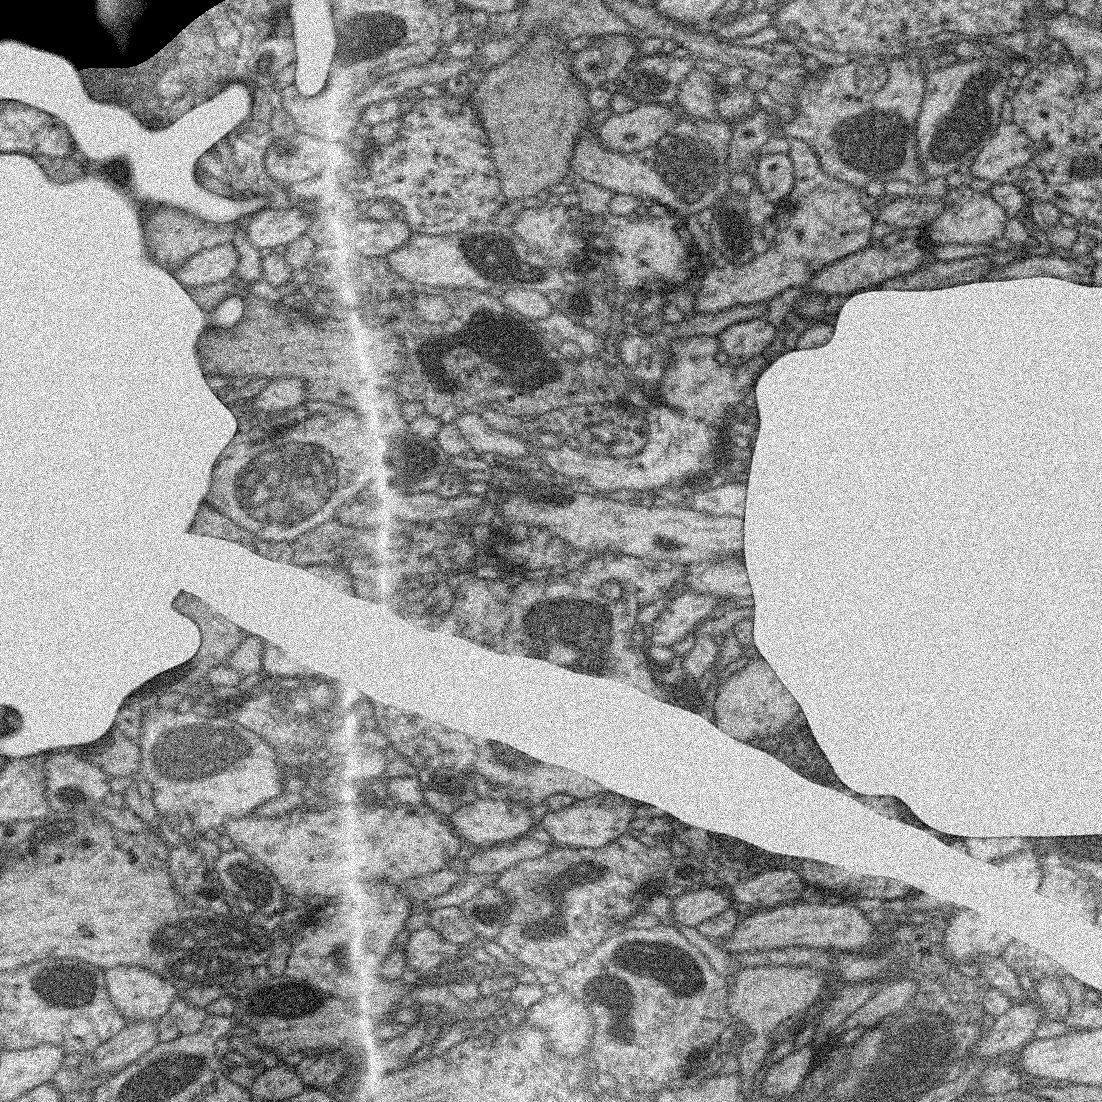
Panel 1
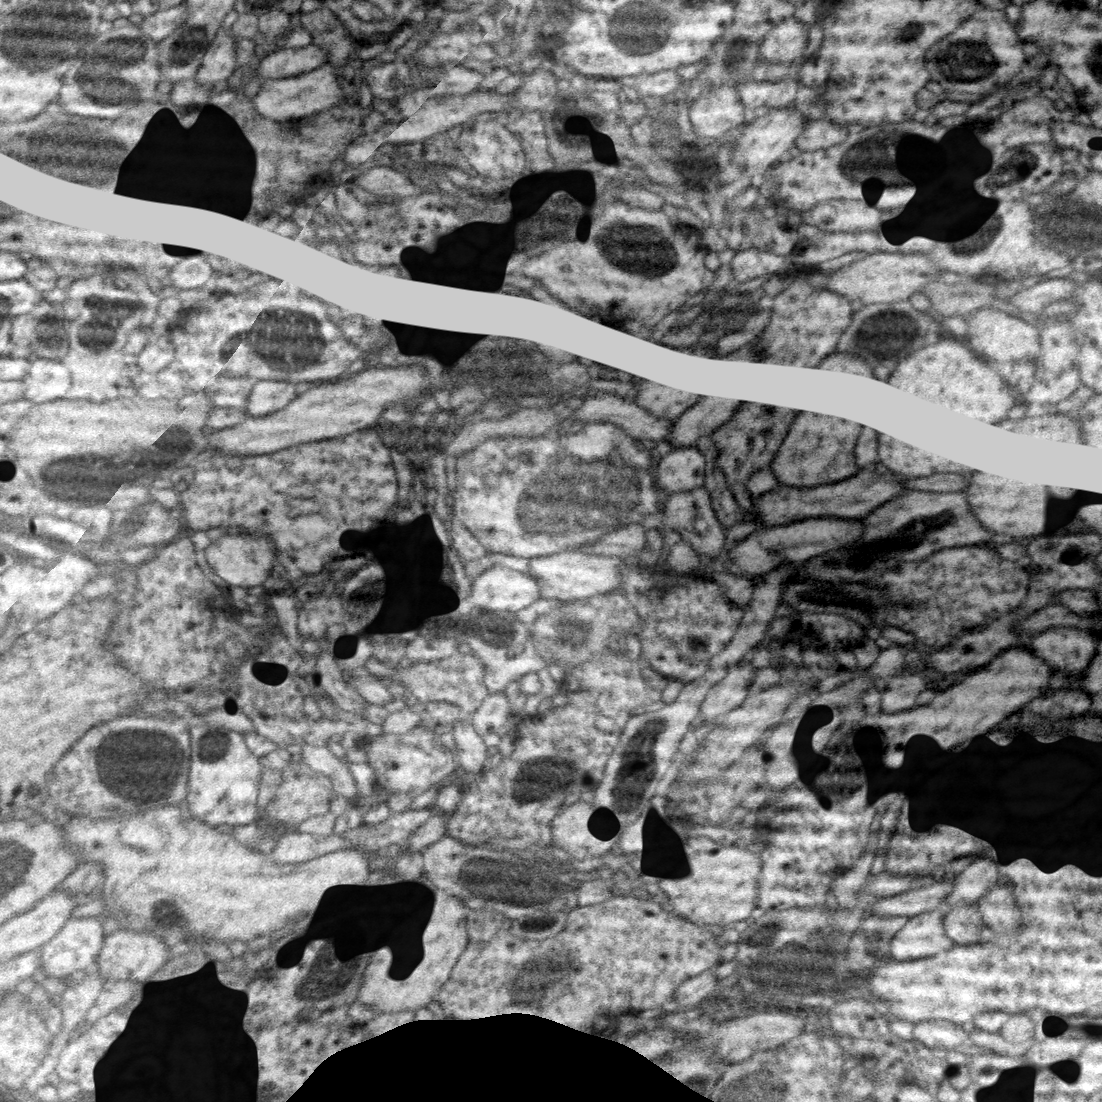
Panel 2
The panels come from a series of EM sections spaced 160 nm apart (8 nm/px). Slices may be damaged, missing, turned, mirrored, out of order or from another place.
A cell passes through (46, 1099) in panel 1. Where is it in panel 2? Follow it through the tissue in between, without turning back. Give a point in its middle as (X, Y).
(75, 947)

